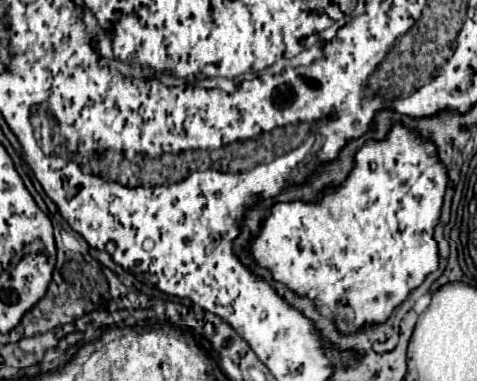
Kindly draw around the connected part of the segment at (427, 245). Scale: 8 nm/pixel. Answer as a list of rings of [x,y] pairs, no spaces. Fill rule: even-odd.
[[[395,122],[393,128],[387,132],[387,136],[383,140],[365,140],[365,144],[361,146],[361,150],[355,154],[355,164],[353,170],[349,172],[349,176],[345,178],[345,182],[341,182],[335,188],[325,188],[321,194],[319,202],[303,202],[303,200],[295,200],[295,202],[275,202],[269,208],[269,214],[265,218],[265,222],[259,226],[259,232],[253,236],[253,240],[247,246],[247,252],[251,254],[251,258],[265,270],[271,272],[273,280],[283,282],[291,292],[299,294],[299,296],[307,296],[309,300],[315,302],[317,308],[331,308],[333,312],[333,320],[339,332],[357,332],[365,326],[375,326],[375,324],[383,324],[389,320],[389,316],[393,314],[393,310],[409,296],[409,292],[413,292],[415,288],[419,288],[423,284],[423,280],[435,272],[439,268],[439,248],[437,242],[433,240],[433,230],[439,224],[439,216],[441,216],[441,206],[443,206],[443,196],[445,196],[445,188],[447,188],[447,168],[439,158],[437,146],[423,138],[419,132],[413,132],[411,128],[403,126],[401,122]],[[337,308],[343,308],[341,312],[337,312]]]

